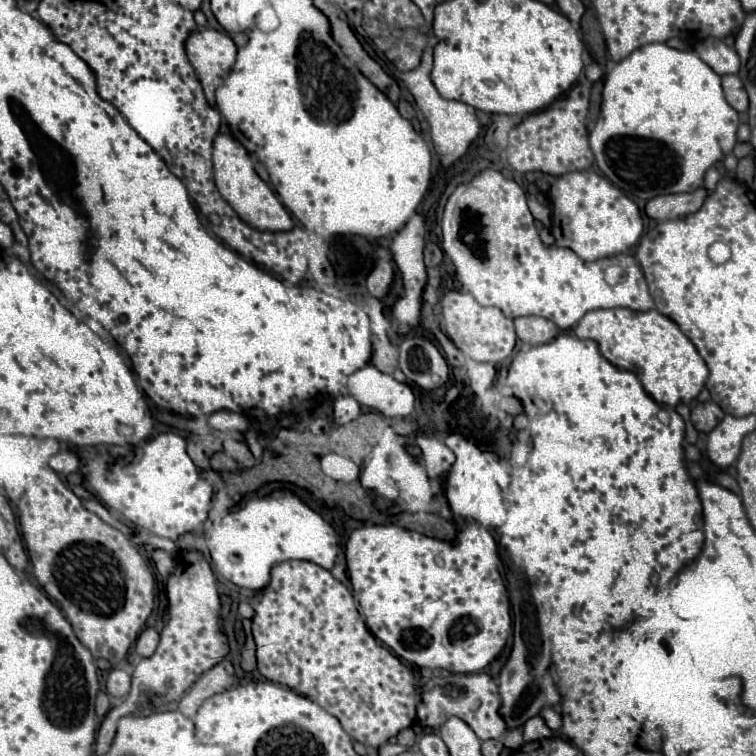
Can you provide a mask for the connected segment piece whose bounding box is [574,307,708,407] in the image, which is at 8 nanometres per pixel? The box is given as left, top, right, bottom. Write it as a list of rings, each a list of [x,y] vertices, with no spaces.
[[[596,309],[588,311],[574,335],[580,339],[594,339],[600,345],[602,355],[620,369],[634,371],[644,385],[644,391],[658,403],[676,407],[678,403],[690,403],[702,391],[708,379],[708,367],[692,341],[682,329],[656,309],[632,311],[632,309]]]

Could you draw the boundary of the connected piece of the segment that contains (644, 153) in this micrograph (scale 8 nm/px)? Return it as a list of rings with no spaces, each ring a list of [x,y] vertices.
[[[650,43],[650,45],[644,45],[644,47],[636,49],[626,59],[618,61],[616,67],[608,73],[608,77],[604,81],[604,91],[602,91],[602,111],[600,111],[600,117],[598,117],[596,125],[594,125],[594,131],[590,133],[590,149],[594,151],[596,165],[608,177],[608,181],[612,181],[612,185],[616,185],[628,197],[640,197],[640,199],[648,201],[648,199],[658,197],[658,195],[690,193],[690,191],[696,191],[698,187],[702,187],[704,173],[714,163],[722,161],[732,151],[732,147],[736,145],[736,129],[738,129],[738,125],[740,125],[738,113],[726,103],[718,73],[714,73],[694,51],[678,51],[678,49],[668,47],[666,43]]]

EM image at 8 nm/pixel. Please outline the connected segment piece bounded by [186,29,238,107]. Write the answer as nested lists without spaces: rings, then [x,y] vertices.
[[[216,29],[196,31],[186,41],[186,53],[198,71],[208,103],[214,107],[214,91],[222,85],[236,61],[234,41]]]

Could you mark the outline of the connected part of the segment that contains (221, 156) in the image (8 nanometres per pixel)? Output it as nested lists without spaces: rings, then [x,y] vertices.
[[[218,135],[214,139],[212,159],[214,159],[214,181],[220,195],[228,201],[228,205],[240,215],[240,219],[246,225],[260,231],[288,231],[294,227],[294,221],[284,209],[284,205],[280,203],[280,199],[254,171],[252,159],[248,151],[242,147],[242,143],[232,139],[230,135]]]

